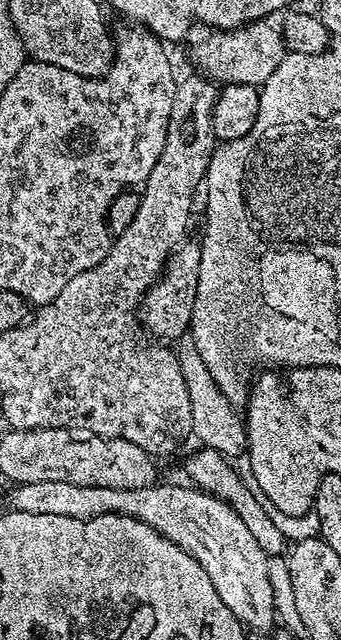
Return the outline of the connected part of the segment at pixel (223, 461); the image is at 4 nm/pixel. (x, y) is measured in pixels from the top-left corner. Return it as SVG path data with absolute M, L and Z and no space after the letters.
M202 446L200 450L187 458L186 472L190 478L188 480L196 488L221 499L238 512L251 535L255 537L258 546L267 556L281 556L287 551L288 541L278 526L275 526L271 511L265 506L261 497L251 488L251 485L245 483L241 476L237 474L235 465L223 454L207 446Z

